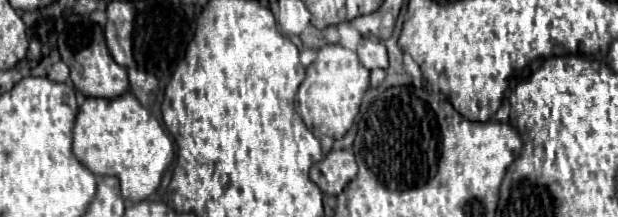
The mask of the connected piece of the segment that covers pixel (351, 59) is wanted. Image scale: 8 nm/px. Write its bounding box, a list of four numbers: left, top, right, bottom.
[296,45,370,139]

